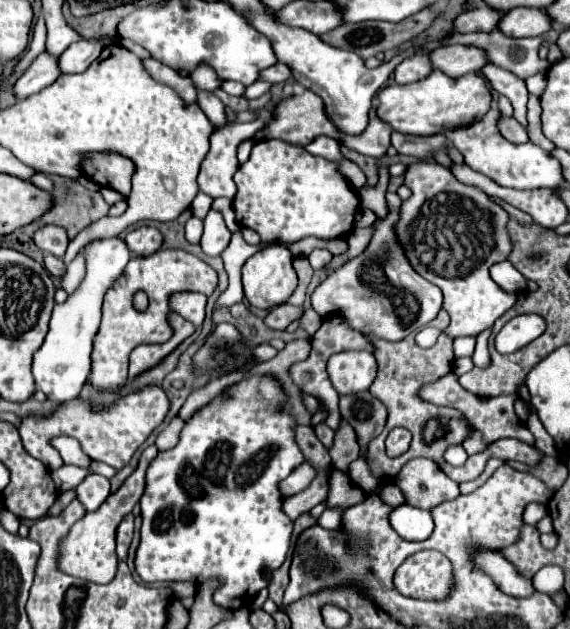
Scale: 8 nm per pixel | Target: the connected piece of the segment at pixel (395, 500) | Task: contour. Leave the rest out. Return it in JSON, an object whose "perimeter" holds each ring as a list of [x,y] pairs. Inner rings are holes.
{"perimeter":[[[388,483],[386,487],[382,487],[380,491],[380,499],[392,507],[400,507],[402,503],[406,503],[406,497],[402,495],[400,487],[396,483]]]}

